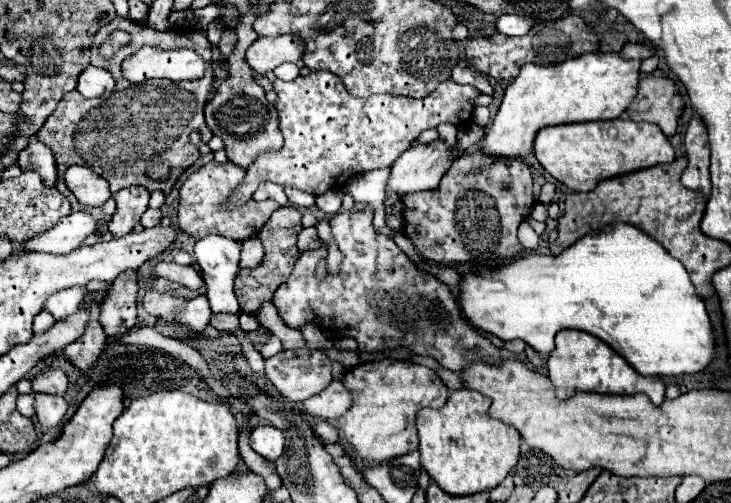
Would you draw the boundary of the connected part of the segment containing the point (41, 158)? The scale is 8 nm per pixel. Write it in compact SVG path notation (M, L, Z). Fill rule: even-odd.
M32 136L30 144L20 152L18 166L22 170L36 170L36 172L40 172L42 182L46 184L46 187L52 187L56 184L58 170L56 170L54 154L50 152L50 146L44 146L36 136Z

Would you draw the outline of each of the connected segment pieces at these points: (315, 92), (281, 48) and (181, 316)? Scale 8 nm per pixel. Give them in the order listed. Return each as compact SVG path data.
M310 72L308 76L298 76L292 82L276 78L274 90L278 94L276 108L284 146L278 152L260 154L256 158L256 162L246 170L244 182L230 198L230 206L246 204L258 184L266 180L320 196L328 190L342 188L342 184L356 174L388 168L400 152L412 146L420 132L446 122L454 126L468 124L474 100L480 96L476 88L446 80L424 98L392 94L356 98L346 92L342 80L332 72Z
M282 34L282 36L260 36L248 50L246 50L246 62L252 70L258 74L266 74L268 70L274 70L276 66L284 62L298 62L302 60L304 40L294 34Z
M206 296L190 298L182 310L176 310L174 312L176 324L186 326L186 328L196 330L196 332L202 332L208 326L210 316L212 316L212 312L210 312L210 306L208 306Z

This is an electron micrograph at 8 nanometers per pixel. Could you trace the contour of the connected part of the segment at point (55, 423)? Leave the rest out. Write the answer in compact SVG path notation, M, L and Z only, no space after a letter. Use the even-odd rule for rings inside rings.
M36 394L36 420L44 432L58 428L62 424L62 418L68 410L68 404L62 396L50 396L50 394Z

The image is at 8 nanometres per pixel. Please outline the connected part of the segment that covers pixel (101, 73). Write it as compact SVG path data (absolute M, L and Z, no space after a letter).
M88 66L82 76L78 78L78 92L84 98L98 98L104 94L114 92L114 78L108 70L104 68L96 68L96 66Z

